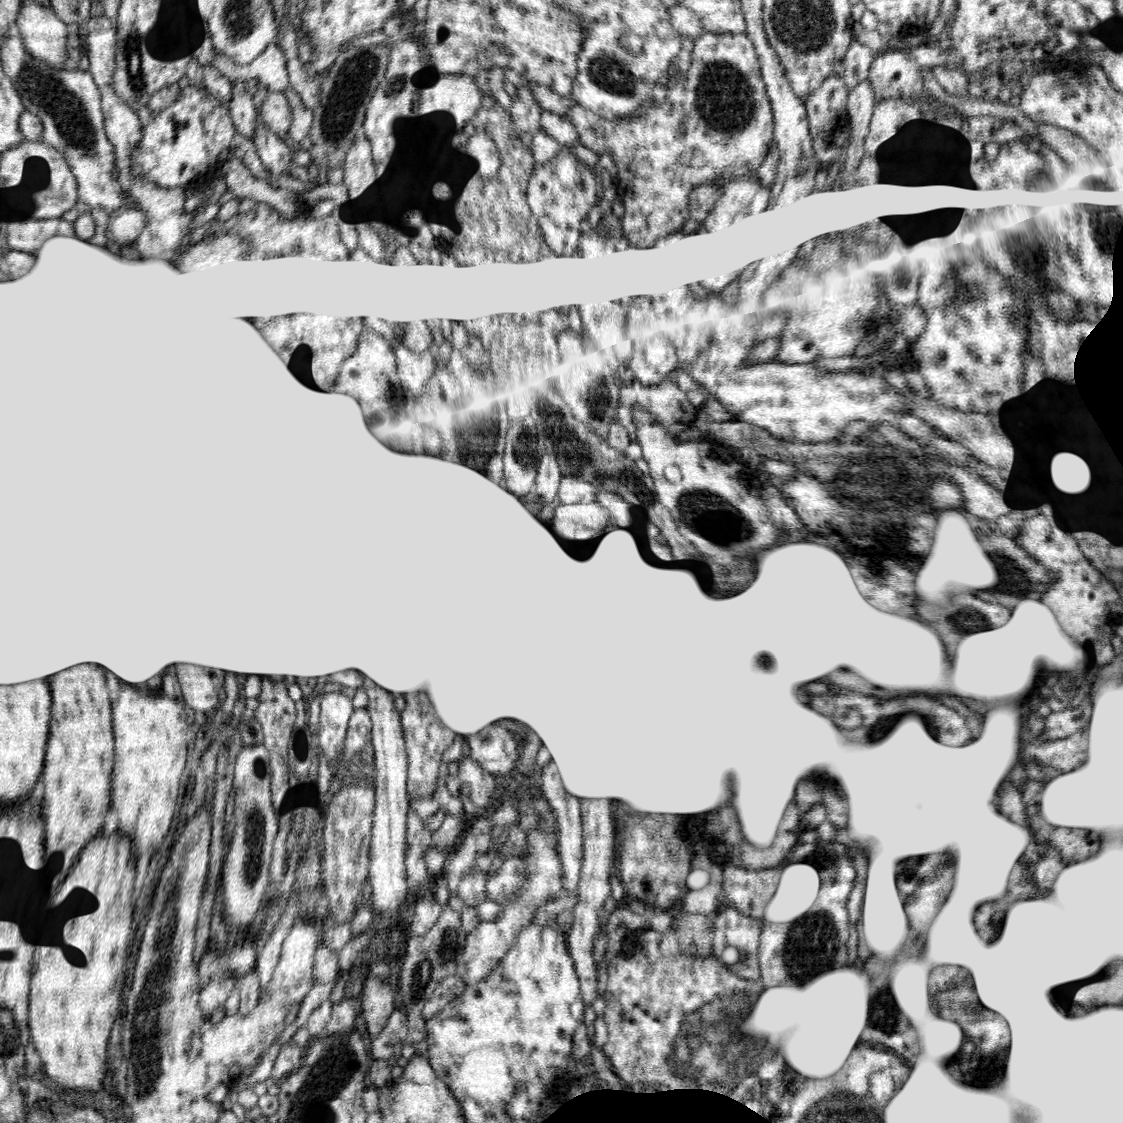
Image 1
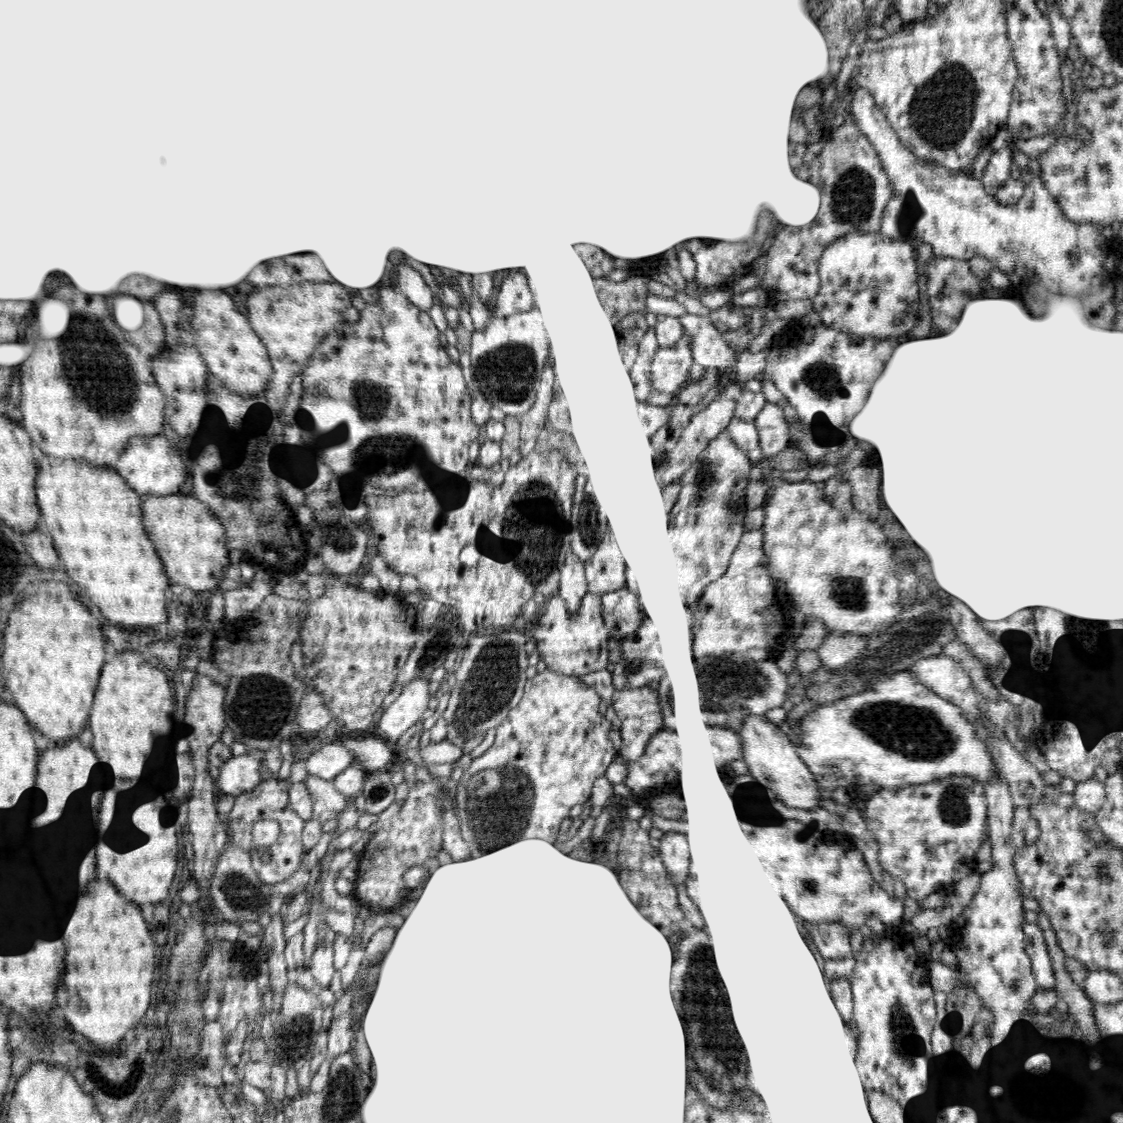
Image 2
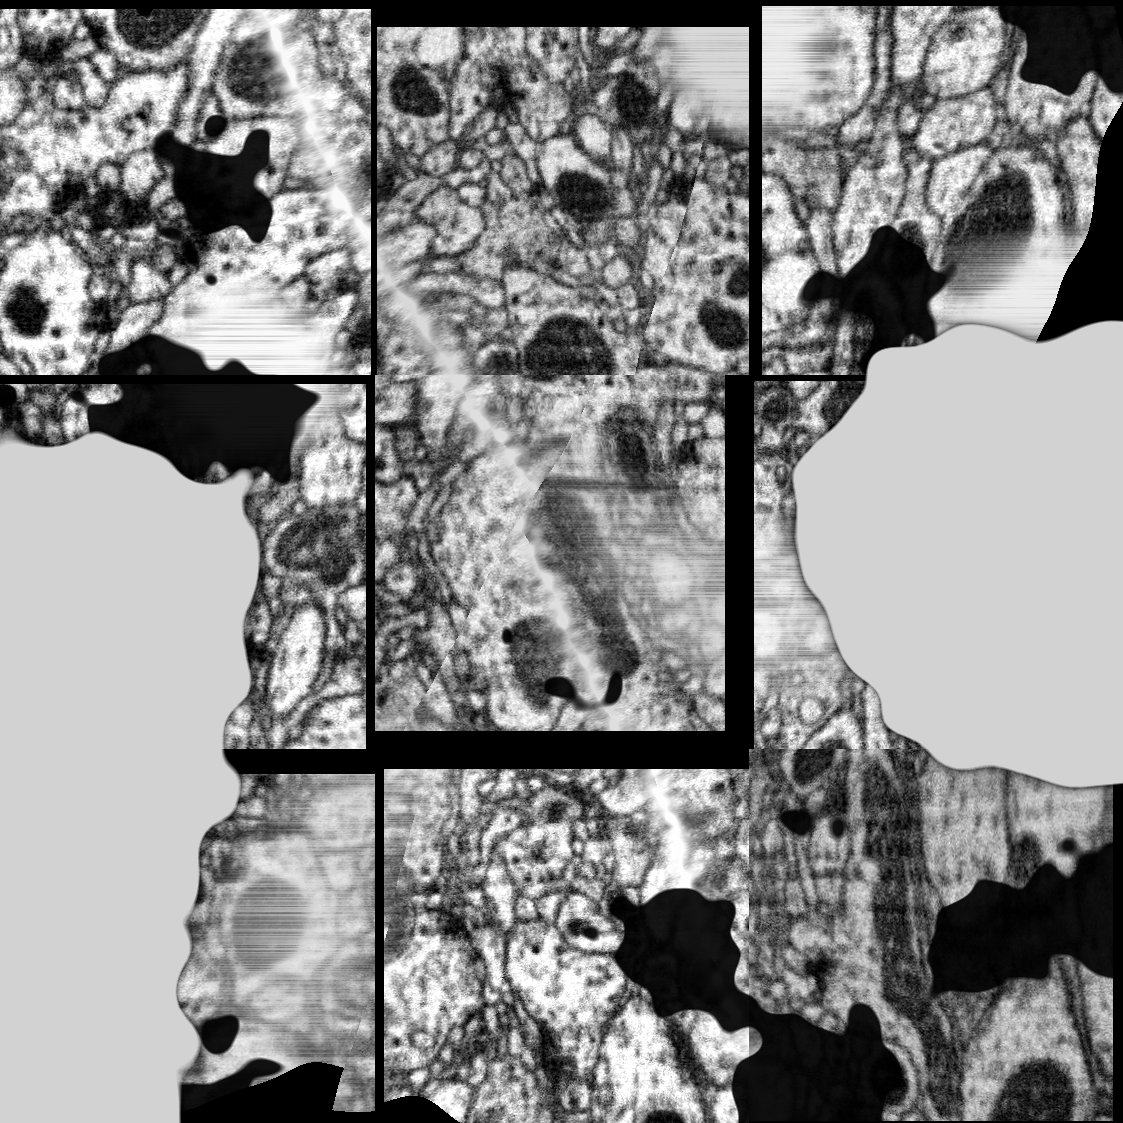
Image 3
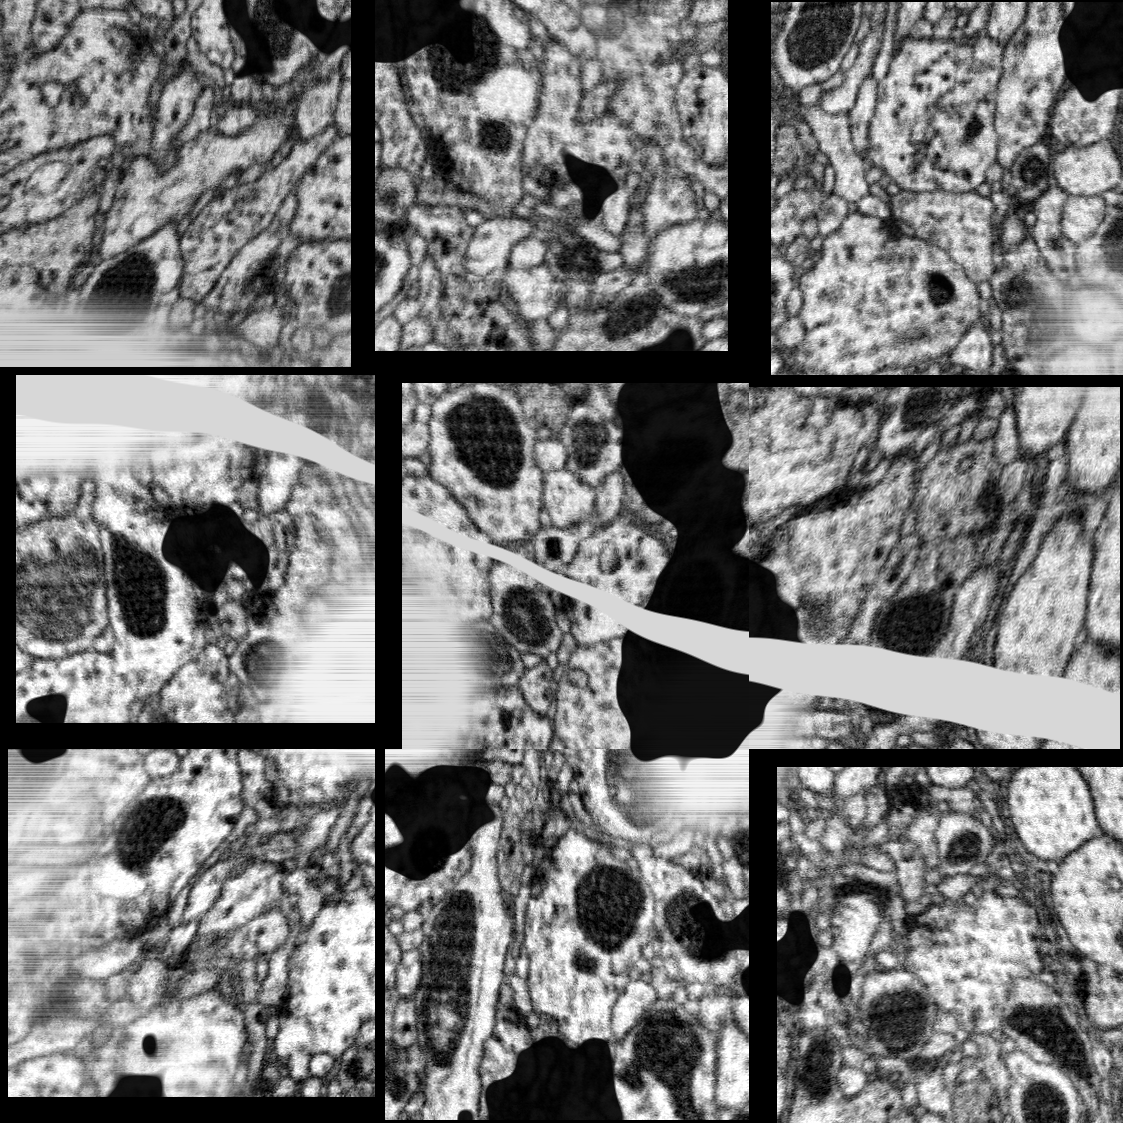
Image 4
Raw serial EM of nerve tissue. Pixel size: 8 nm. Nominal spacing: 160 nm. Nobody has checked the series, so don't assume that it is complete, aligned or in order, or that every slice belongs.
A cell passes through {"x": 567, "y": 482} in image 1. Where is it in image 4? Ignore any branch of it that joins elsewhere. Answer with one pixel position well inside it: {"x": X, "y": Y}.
{"x": 566, "y": 499}

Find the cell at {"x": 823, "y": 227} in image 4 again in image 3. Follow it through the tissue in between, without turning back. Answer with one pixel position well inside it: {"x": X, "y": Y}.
{"x": 686, "y": 106}

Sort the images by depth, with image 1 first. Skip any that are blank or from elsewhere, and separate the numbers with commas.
1, 3, 2, 4

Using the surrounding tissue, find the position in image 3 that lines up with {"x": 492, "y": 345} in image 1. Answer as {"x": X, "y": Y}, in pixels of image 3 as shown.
{"x": 518, "y": 283}

